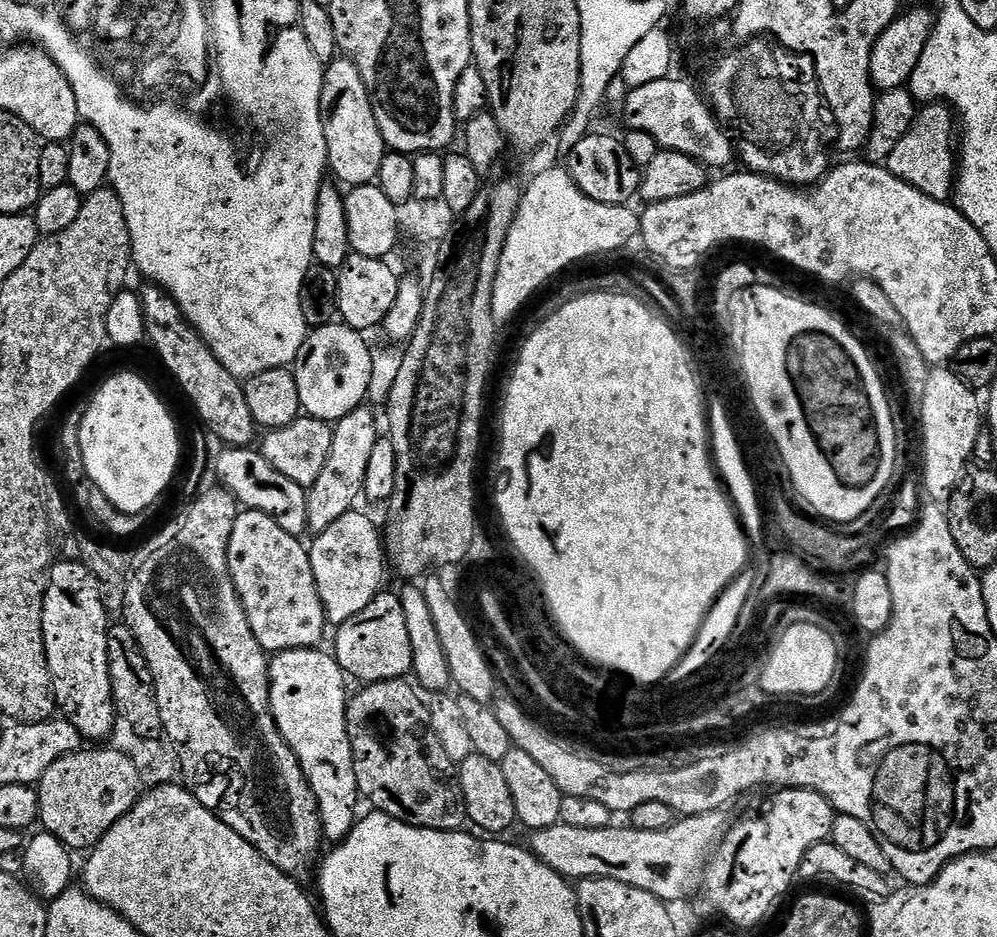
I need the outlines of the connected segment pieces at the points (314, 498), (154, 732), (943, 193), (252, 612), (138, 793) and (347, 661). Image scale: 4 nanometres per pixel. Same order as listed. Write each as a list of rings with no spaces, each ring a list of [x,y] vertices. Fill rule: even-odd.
[[[368,406],[355,408],[346,418],[335,421],[330,444],[330,458],[326,458],[326,466],[318,476],[318,482],[308,493],[308,532],[318,534],[342,514],[353,511],[357,507],[356,499],[361,499],[366,482],[366,466],[370,466],[370,453],[382,438],[382,428],[376,425],[376,416]]]
[[[123,622],[113,623],[109,627],[108,661],[110,662],[112,701],[119,718],[132,723],[139,736],[146,739],[161,739],[164,723],[161,720],[161,710],[158,707],[154,674],[150,674],[150,666],[146,662],[146,654],[142,654],[142,646],[138,646],[134,634]]]
[[[943,102],[925,103],[916,113],[914,126],[910,126],[910,130],[906,130],[902,142],[898,142],[898,146],[890,153],[890,158],[886,161],[890,174],[902,178],[902,182],[914,186],[914,190],[922,190],[922,194],[926,194],[926,198],[945,202],[953,199],[958,171],[958,152],[954,147],[954,140],[952,144],[952,120],[954,121],[954,112],[949,105]]]
[[[251,510],[241,511],[237,515],[234,530],[230,532],[228,565],[232,581],[238,590],[238,598],[246,610],[250,630],[254,630],[254,638],[258,638],[258,642],[268,654],[320,648],[323,645],[324,631],[329,631],[330,628],[328,616],[322,606],[322,598],[318,598],[318,586],[314,582],[314,566],[308,557],[309,549],[305,545],[303,548],[300,543],[302,543],[301,537],[286,534],[286,530],[282,530],[282,526],[278,526],[274,518]]]
[[[82,748],[79,752],[64,755],[46,770],[37,785],[39,823],[68,850],[90,850],[118,822],[118,818],[122,818],[137,803],[144,792],[142,781],[144,775],[136,768],[134,760],[118,749]]]
[[[381,590],[370,602],[370,606],[366,606],[366,610],[354,614],[354,618],[350,618],[346,622],[342,622],[335,629],[336,632],[336,648],[334,647],[334,655],[336,661],[340,664],[345,677],[360,680],[361,685],[377,684],[378,682],[390,682],[391,680],[403,680],[412,671],[412,651],[410,650],[410,634],[406,630],[406,613],[402,611],[402,602],[399,595],[394,591]]]

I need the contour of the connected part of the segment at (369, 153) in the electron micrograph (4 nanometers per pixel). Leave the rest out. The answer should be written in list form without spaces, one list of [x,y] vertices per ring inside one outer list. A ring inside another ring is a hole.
[[[337,58],[325,67],[322,118],[331,175],[336,175],[335,179],[344,186],[373,183],[382,166],[386,145],[382,130],[378,130],[378,118],[374,118],[366,82],[362,82],[358,66],[354,66],[354,62],[347,58]]]

